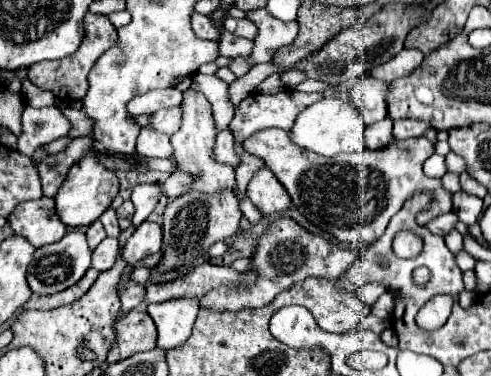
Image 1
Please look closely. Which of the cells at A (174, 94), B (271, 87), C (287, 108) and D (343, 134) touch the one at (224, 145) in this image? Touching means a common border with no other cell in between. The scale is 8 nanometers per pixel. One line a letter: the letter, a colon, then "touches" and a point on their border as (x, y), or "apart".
A: apart
B: apart
C: touches (232, 134)
D: apart

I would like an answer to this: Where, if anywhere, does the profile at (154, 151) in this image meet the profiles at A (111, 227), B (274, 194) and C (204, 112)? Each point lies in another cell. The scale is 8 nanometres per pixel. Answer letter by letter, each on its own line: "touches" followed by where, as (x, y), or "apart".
A: apart
B: apart
C: touches (172, 146)

